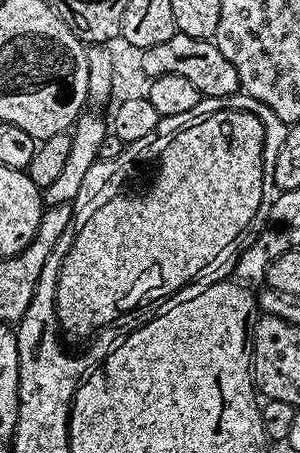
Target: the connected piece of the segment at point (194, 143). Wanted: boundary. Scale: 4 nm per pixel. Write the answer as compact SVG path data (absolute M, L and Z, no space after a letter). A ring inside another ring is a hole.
M217 111L216 114L197 121L195 125L185 127L165 144L157 157L158 163L159 170L156 171L151 186L144 193L135 193L132 197L108 196L105 207L97 207L97 211L89 215L89 219L75 229L75 238L69 247L69 255L65 255L65 263L59 272L55 296L59 327L62 336L68 342L69 340L79 341L82 337L91 337L98 329L106 330L111 327L111 317L115 317L115 313L123 313L123 309L131 309L135 301L151 301L151 297L159 297L159 293L168 293L171 297L171 289L186 290L186 285L189 285L191 281L192 270L203 269L203 265L211 265L211 261L215 261L215 257L223 253L223 245L227 245L227 241L238 242L242 238L242 233L250 227L251 221L256 220L258 209L265 200L263 196L263 124L261 119L245 111ZM155 269L163 269L163 275L155 274Z

